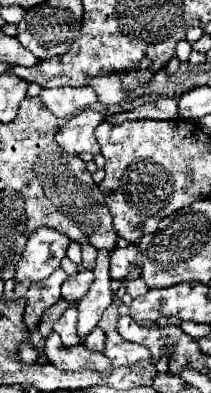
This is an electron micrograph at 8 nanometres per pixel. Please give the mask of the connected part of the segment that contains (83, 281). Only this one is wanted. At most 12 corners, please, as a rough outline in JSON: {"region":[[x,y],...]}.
{"region":[[82,269],[62,283],[62,297],[76,303],[84,297],[94,273]]}

